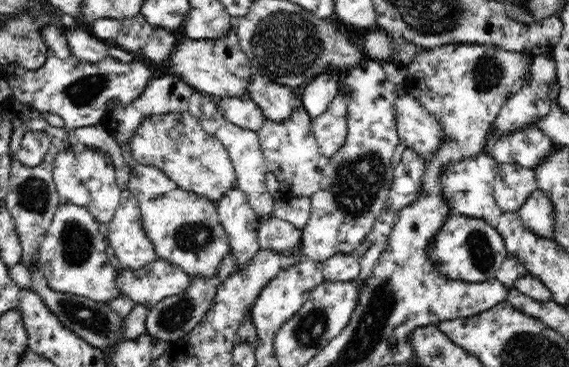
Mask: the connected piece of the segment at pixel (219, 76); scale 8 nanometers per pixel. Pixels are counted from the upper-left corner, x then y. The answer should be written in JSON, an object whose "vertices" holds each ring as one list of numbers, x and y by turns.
{"vertices":[[232,22,228,33,219,38,201,40,180,38,168,58,169,66,174,74,177,74,195,91,207,93,214,98,225,96,248,98,247,86,254,71,238,42,239,37]]}

